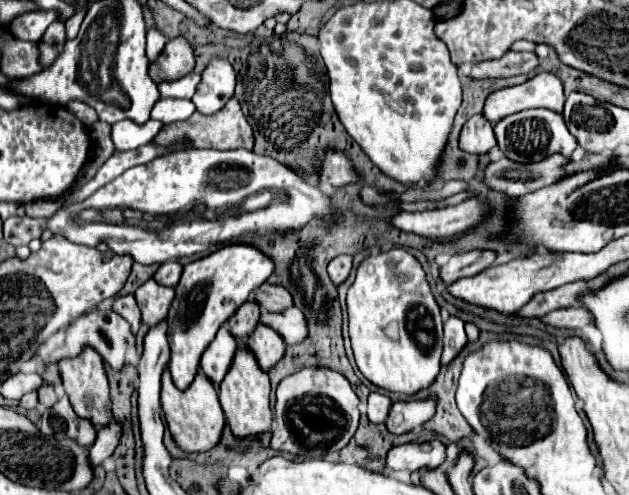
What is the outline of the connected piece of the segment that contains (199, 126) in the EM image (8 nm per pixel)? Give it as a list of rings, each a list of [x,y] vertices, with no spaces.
[[[232,96],[220,112],[214,112],[214,116],[204,116],[200,112],[194,112],[188,120],[162,126],[162,130],[156,134],[156,138],[152,142],[158,146],[184,144],[186,150],[192,150],[192,148],[218,148],[218,150],[244,148],[244,150],[252,150],[254,148],[254,132],[242,112],[240,102]]]

